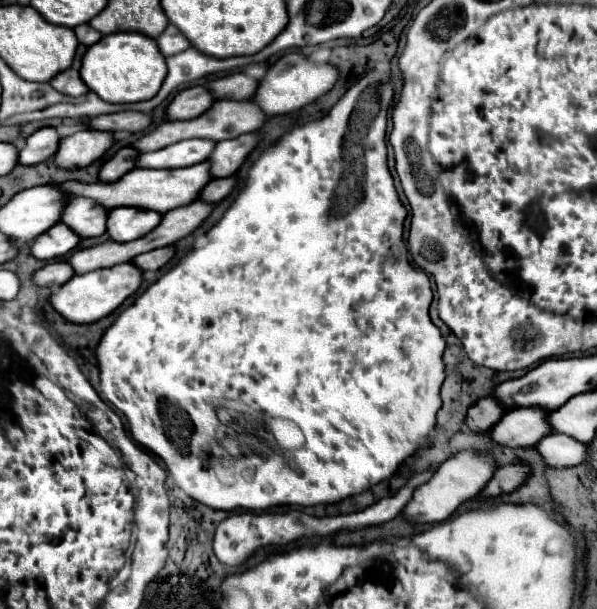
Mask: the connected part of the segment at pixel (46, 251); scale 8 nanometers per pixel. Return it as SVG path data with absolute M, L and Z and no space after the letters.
M57 223L49 231L39 235L35 245L31 247L31 253L37 259L57 259L73 251L79 243L81 243L81 237L75 235L71 227L67 227L65 223Z

